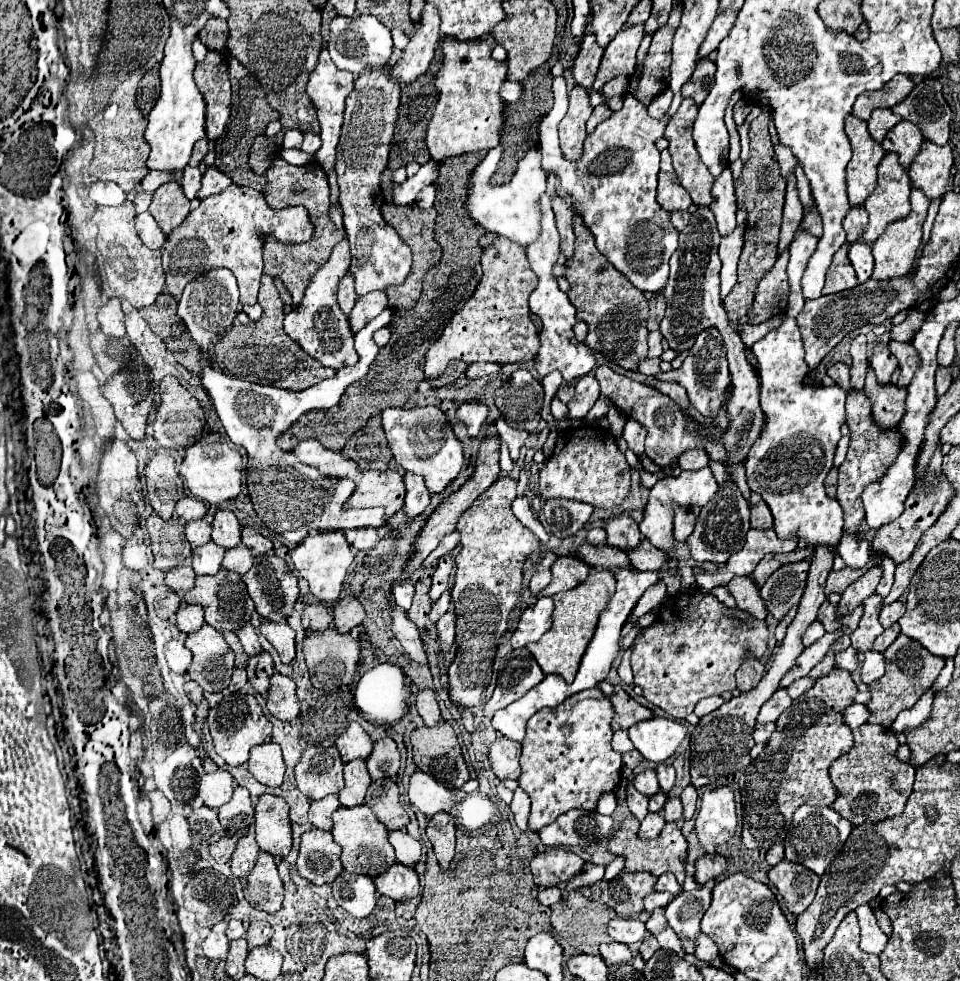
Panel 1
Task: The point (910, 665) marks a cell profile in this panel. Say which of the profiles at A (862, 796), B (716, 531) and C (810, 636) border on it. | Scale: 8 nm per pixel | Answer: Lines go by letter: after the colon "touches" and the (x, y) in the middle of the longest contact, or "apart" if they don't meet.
A: touches (878, 725)
B: apart
C: apart

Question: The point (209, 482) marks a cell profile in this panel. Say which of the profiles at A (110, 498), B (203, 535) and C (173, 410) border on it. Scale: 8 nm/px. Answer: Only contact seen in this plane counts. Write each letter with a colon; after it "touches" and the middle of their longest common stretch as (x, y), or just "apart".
A: apart
B: apart
C: touches (196, 440)

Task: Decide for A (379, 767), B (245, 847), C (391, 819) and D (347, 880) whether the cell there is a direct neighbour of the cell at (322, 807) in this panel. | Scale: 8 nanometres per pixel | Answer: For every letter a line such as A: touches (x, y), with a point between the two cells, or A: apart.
A: apart
B: apart
C: apart
D: apart

